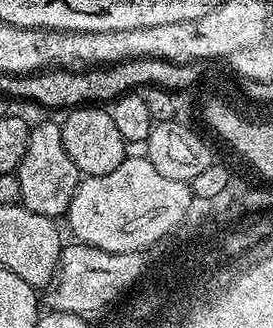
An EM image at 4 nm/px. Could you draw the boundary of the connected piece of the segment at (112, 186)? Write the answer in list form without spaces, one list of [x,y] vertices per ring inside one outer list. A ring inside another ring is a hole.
[[[124,157],[121,165],[113,169],[113,173],[104,175],[88,175],[80,178],[77,189],[73,193],[73,201],[69,205],[65,222],[71,226],[76,240],[90,247],[105,249],[114,255],[124,255],[130,251],[140,251],[154,248],[166,240],[173,225],[186,217],[186,210],[193,204],[191,188],[187,183],[177,181],[173,177],[164,177],[157,173],[153,165],[145,157],[131,159]]]

